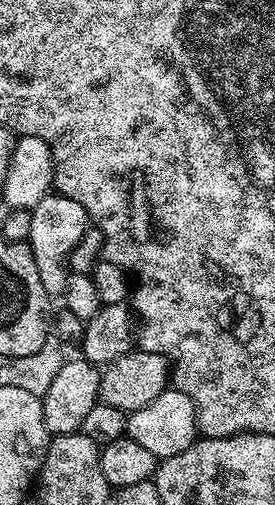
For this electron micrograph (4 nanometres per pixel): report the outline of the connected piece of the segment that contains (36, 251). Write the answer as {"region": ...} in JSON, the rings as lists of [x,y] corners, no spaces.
{"region":[[[58,192],[44,196],[30,212],[31,223],[27,242],[39,269],[41,284],[48,296],[62,295],[67,288],[73,248],[77,248],[77,240],[81,240],[81,236],[89,228],[87,213],[85,208],[81,208],[81,204],[77,204],[77,200],[66,198],[64,194]]]}

